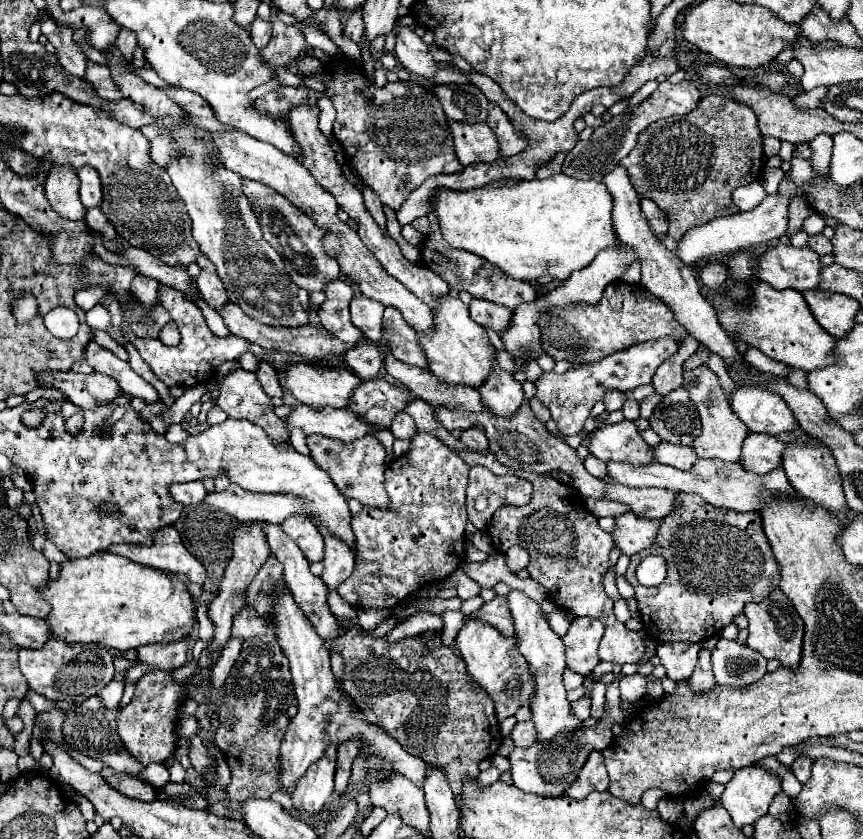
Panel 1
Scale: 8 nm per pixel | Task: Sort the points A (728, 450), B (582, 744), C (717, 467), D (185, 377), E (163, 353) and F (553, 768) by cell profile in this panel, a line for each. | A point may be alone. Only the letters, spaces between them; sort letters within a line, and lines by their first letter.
A
B F
C
D E

